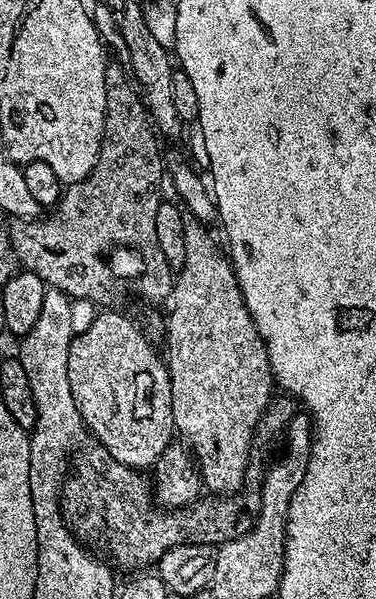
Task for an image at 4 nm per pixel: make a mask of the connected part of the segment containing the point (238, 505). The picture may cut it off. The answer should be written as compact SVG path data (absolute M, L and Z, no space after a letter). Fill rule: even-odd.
M85 443L82 444L83 467L72 466L64 478L59 508L71 533L79 534L84 540L100 539L116 568L124 567L130 573L150 568L147 567L150 563L158 564L166 551L183 543L200 543L206 547L228 543L249 533L261 513L263 489L258 474L248 474L238 493L207 497L211 499L196 501L190 507L160 509L155 502L152 480L148 476L146 479L142 470L121 465L100 443Z

